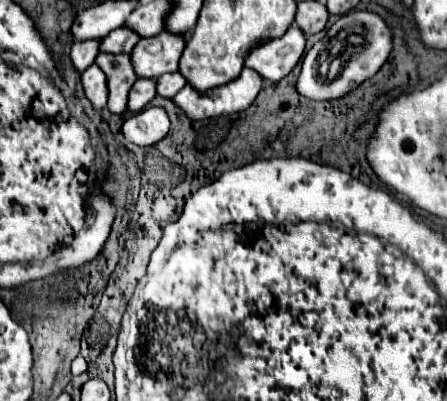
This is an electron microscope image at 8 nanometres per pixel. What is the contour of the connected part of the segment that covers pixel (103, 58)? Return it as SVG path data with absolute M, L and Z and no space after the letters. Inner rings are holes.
M99 54L95 64L107 76L107 88L109 88L107 108L109 108L109 112L123 114L129 88L137 80L133 70L129 70L129 56L125 56L125 54Z

